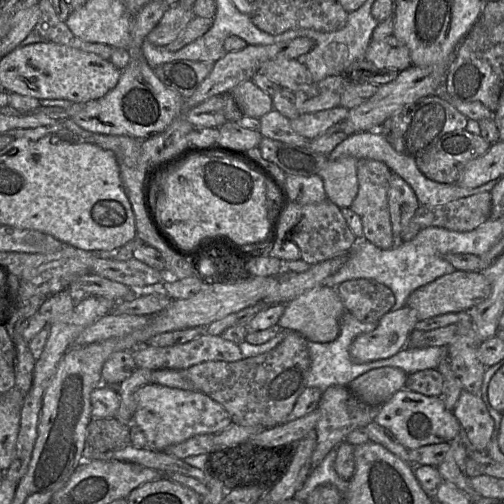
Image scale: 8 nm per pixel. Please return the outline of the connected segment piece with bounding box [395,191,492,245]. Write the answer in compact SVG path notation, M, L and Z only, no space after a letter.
M486 191L441 205L420 205L395 245L412 240L422 229L441 227L451 231L472 231L490 218L491 193Z

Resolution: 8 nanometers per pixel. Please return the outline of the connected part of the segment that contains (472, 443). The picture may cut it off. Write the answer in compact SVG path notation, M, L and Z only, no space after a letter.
M462 390L452 413L460 424L460 439L467 449L486 452L494 420L481 396Z

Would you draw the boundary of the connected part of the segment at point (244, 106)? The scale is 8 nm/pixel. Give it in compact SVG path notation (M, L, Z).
M251 80L240 83L230 93L244 116L259 119L273 109L272 97L258 88Z

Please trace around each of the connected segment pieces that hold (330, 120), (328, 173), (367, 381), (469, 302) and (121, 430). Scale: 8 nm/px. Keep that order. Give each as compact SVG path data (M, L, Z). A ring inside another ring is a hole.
M337 106L334 108L300 114L290 120L291 128L298 134L312 140L323 134L331 126L340 123L348 116L349 109Z
M351 156L326 159L318 172L327 199L340 208L349 208L357 196L357 163L358 159Z
M383 367L360 375L347 387L353 395L364 403L381 406L394 393L403 389L407 377L408 374L402 369Z
M454 270L414 290L407 298L406 305L415 312L418 321L421 321L441 314L469 311L483 302L490 292L490 282L480 271Z
M116 418L91 419L87 429L87 445L96 451L117 451L131 445L131 425L125 425Z

